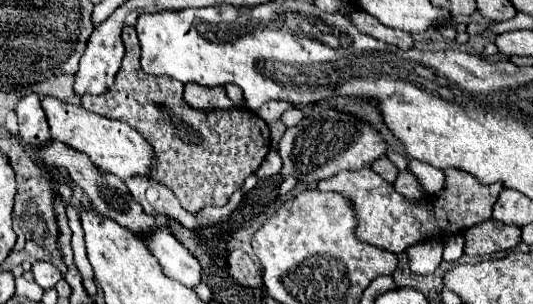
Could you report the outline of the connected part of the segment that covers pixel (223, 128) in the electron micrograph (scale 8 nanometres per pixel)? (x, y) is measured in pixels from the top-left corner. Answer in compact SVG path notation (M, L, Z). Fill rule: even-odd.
M125 25L125 56L117 81L109 93L99 97L83 97L81 105L97 115L125 121L143 139L151 143L157 159L161 159L161 179L189 213L205 207L223 207L229 197L243 187L245 177L255 173L269 153L269 127L251 109L215 109L197 111L183 99L183 83L169 77L145 75L139 65L141 47L133 27Z

